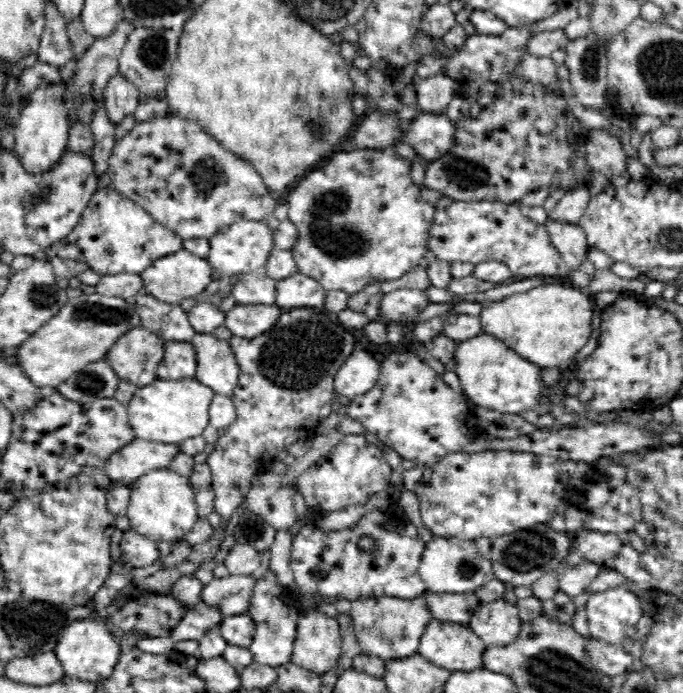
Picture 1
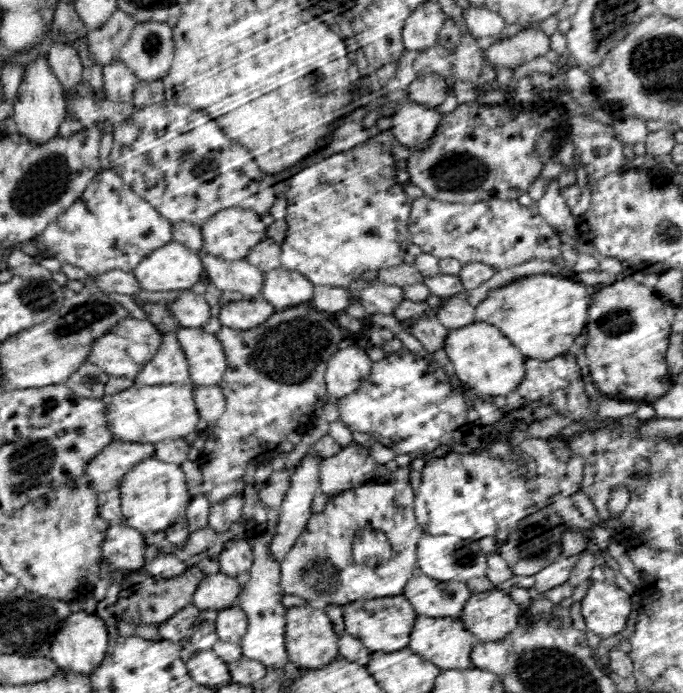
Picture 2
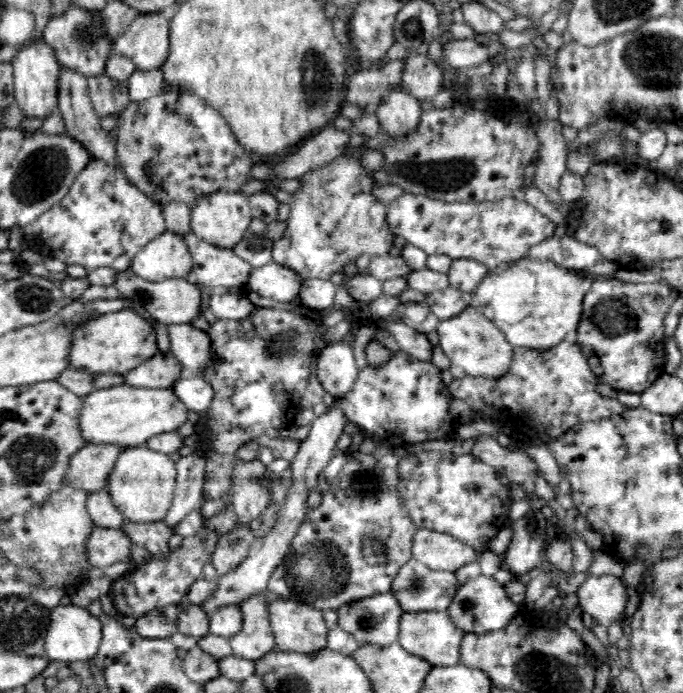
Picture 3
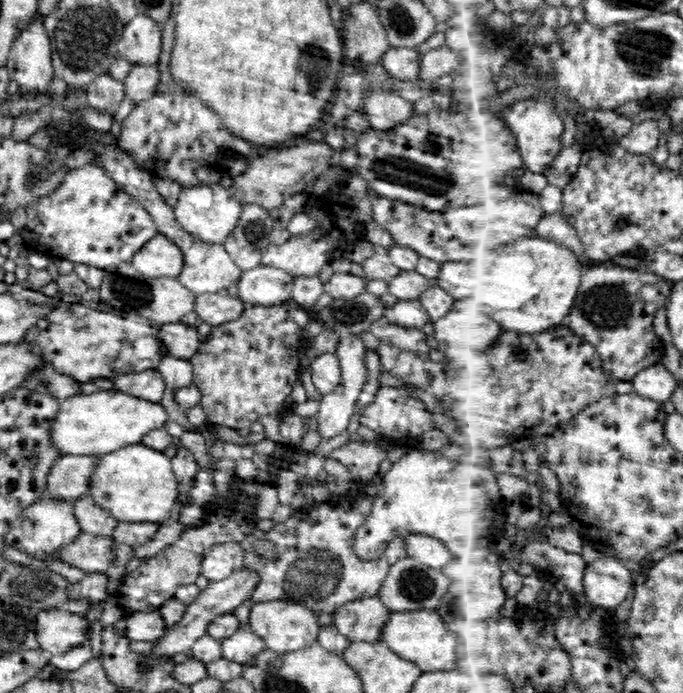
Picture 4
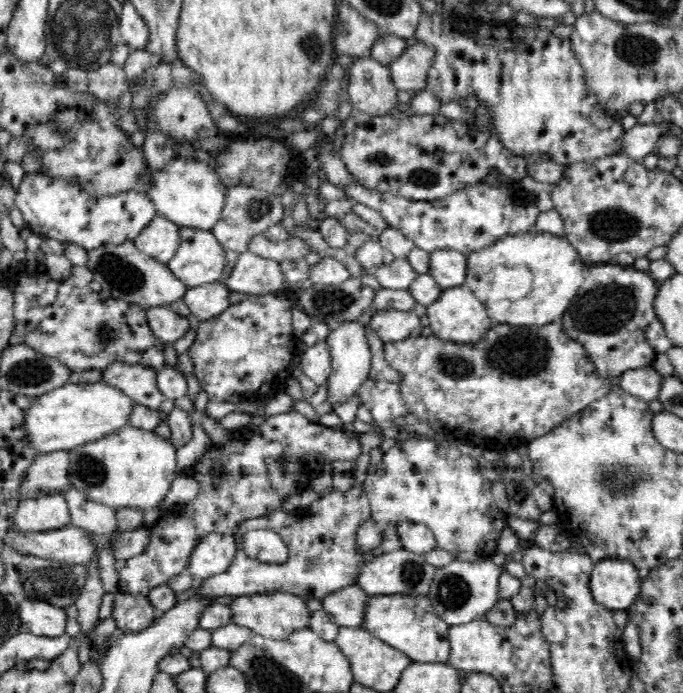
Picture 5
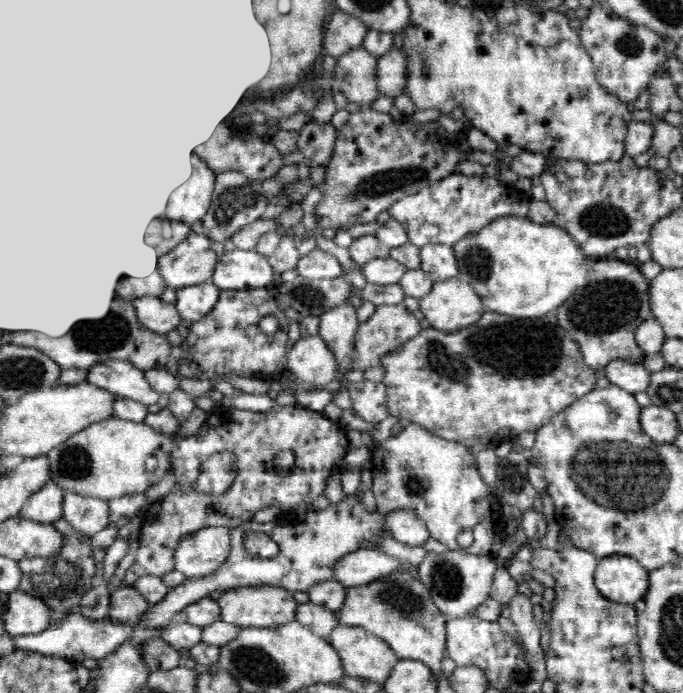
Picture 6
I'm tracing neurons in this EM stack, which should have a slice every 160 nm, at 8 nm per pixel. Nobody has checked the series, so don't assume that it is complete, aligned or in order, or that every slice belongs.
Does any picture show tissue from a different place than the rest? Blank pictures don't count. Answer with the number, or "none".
none

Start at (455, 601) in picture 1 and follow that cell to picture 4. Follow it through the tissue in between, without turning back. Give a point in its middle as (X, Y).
(410, 587)

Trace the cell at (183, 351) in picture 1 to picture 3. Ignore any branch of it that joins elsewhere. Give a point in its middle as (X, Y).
(161, 371)

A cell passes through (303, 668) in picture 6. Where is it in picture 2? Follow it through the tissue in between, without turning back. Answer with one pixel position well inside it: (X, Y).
(347, 688)

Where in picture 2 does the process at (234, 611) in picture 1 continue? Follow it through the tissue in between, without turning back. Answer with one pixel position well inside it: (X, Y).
(218, 591)

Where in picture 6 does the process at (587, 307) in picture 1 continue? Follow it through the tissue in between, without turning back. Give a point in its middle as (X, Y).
(520, 269)

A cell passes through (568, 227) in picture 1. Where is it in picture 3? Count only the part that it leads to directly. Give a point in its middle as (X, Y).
(553, 162)

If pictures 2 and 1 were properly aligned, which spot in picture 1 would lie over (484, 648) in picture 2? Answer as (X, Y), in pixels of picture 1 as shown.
(484, 648)

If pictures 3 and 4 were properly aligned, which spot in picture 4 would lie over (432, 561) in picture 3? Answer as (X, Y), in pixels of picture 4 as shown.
(433, 568)

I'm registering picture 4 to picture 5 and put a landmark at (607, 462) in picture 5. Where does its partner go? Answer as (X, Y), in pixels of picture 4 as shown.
(607, 455)

